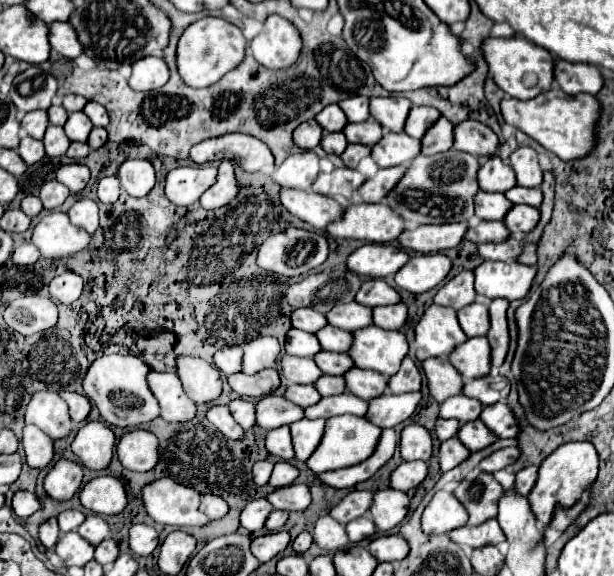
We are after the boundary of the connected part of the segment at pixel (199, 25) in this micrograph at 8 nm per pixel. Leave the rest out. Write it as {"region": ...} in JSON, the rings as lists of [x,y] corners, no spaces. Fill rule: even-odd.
{"region":[[[204,17],[204,19],[192,23],[190,27],[186,27],[186,31],[182,33],[182,37],[178,41],[176,59],[178,59],[180,77],[190,87],[214,85],[228,71],[236,69],[244,61],[246,45],[248,45],[248,41],[244,39],[242,31],[236,25],[232,25],[220,17]]]}

